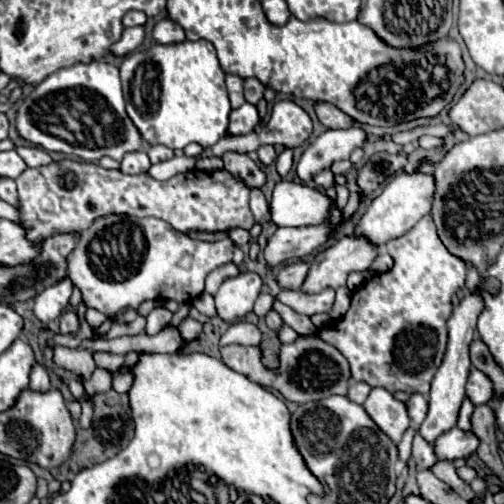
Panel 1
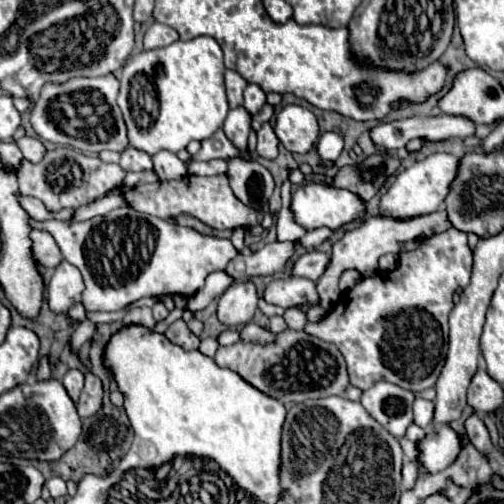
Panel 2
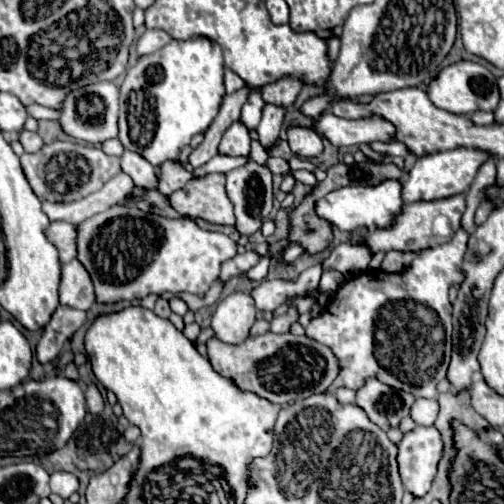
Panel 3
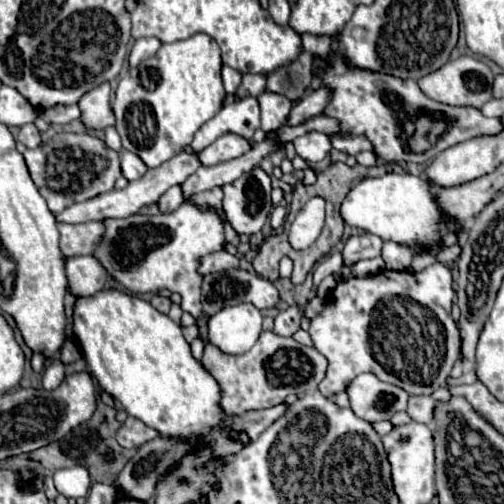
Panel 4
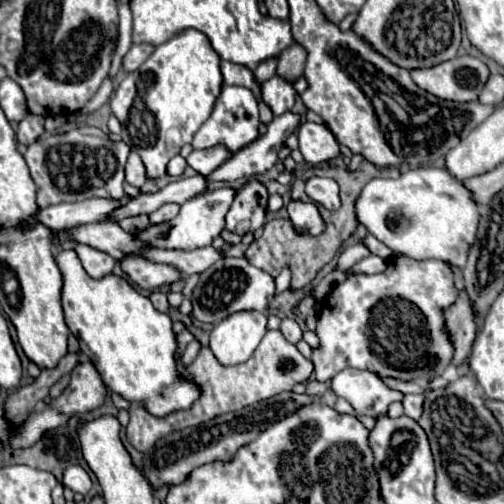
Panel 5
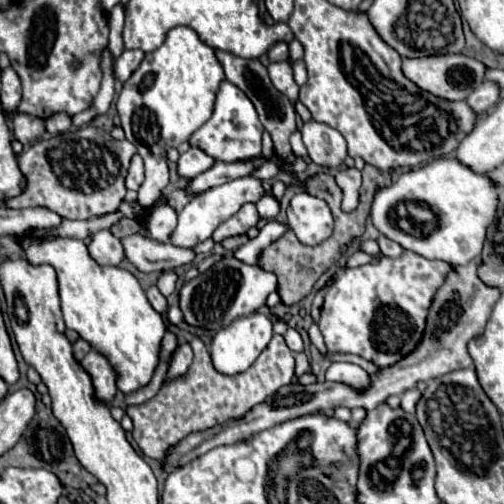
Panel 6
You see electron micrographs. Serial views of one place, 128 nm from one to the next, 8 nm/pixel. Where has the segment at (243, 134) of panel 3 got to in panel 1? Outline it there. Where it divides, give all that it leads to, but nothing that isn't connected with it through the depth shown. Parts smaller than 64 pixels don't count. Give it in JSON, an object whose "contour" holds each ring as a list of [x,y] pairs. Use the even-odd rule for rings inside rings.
{"contour":[[[242,104],[240,108],[230,112],[230,126],[228,132],[238,136],[238,134],[250,134],[254,130],[254,126],[260,122],[260,114],[258,108],[254,104]]]}

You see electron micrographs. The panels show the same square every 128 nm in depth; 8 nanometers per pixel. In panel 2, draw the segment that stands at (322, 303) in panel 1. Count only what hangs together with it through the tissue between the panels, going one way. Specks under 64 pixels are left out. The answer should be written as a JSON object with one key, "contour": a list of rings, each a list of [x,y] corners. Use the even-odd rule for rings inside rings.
{"contour":[[[286,278],[286,280],[272,280],[266,286],[264,300],[282,308],[290,306],[318,306],[320,296],[316,292],[316,284],[308,278]]]}

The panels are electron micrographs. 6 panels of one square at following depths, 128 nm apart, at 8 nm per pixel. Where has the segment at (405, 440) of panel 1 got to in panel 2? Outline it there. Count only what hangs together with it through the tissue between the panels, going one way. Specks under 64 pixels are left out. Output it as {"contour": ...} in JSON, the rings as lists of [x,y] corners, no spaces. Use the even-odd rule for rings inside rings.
{"contour":[[[406,462],[402,468],[402,478],[404,478],[404,488],[414,488],[418,476],[418,466],[414,462]]]}

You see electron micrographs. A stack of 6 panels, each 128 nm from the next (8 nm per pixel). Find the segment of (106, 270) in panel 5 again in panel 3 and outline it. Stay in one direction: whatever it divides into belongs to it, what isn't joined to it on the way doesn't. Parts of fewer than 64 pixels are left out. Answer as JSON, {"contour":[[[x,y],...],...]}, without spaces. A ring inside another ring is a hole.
{"contour":[[[72,260],[62,266],[62,278],[60,278],[60,296],[62,306],[88,310],[94,304],[94,286],[86,272],[86,268]]]}

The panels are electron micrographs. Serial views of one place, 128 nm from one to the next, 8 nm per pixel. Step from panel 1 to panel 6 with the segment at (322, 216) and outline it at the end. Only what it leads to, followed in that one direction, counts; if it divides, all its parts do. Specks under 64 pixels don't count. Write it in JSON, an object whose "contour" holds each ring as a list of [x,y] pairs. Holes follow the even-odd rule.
{"contour":[[[438,158],[418,170],[402,174],[394,184],[378,188],[372,202],[370,218],[374,228],[382,236],[394,240],[404,250],[416,252],[428,260],[444,260],[450,266],[460,266],[468,264],[470,260],[482,254],[482,244],[486,240],[486,226],[496,216],[496,204],[498,204],[498,190],[486,176],[472,172],[456,158]]]}

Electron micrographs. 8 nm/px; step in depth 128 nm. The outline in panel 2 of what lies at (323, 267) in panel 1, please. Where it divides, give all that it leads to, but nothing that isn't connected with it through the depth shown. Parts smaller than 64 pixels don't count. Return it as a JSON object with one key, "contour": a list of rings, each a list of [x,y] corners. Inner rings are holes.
{"contour":[[[434,212],[430,216],[412,218],[412,220],[394,220],[394,218],[384,218],[384,216],[372,216],[372,218],[364,220],[358,228],[348,230],[336,244],[332,244],[328,268],[324,270],[324,274],[316,282],[316,290],[320,294],[322,308],[332,310],[334,304],[338,302],[338,298],[340,298],[338,280],[340,280],[340,274],[344,270],[356,268],[362,276],[374,276],[378,272],[378,258],[382,254],[388,254],[388,252],[398,254],[398,252],[404,252],[404,250],[412,250],[412,248],[420,246],[420,242],[426,236],[430,236],[434,232],[448,230],[448,228],[450,228],[450,222],[446,218],[446,212]]]}

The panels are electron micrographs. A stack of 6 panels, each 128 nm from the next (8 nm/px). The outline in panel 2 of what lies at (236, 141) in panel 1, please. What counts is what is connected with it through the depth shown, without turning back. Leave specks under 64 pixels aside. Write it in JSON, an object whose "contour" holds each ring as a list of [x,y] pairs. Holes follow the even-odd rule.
{"contour":[[[218,130],[218,132],[214,132],[208,140],[202,142],[200,152],[194,154],[192,160],[196,160],[196,162],[198,162],[198,160],[214,160],[214,158],[228,160],[228,158],[234,158],[234,156],[246,156],[246,154],[250,154],[250,152],[248,152],[248,150],[246,150],[246,152],[238,150],[238,148],[226,138],[226,134],[224,134],[222,130]],[[152,170],[152,172],[130,172],[130,174],[126,176],[124,184],[126,184],[126,186],[138,186],[138,184],[156,182],[156,180],[158,180],[158,176],[156,176],[154,170]]]}

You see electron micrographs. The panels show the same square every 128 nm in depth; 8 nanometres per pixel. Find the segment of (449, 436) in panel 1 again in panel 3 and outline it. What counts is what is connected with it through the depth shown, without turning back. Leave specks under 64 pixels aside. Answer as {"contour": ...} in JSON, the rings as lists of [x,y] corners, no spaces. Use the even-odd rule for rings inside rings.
{"contour":[[[416,426],[398,444],[400,476],[406,490],[414,496],[424,496],[430,490],[442,458],[442,448],[442,436],[434,426]]]}

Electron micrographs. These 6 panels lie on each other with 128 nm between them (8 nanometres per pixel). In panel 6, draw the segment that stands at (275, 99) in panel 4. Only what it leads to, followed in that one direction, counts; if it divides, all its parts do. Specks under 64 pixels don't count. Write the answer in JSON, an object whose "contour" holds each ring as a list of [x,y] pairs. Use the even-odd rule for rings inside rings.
{"contour":[[[274,62],[268,66],[270,80],[278,92],[288,96],[292,104],[298,100],[298,84],[292,78],[292,66],[288,62]]]}

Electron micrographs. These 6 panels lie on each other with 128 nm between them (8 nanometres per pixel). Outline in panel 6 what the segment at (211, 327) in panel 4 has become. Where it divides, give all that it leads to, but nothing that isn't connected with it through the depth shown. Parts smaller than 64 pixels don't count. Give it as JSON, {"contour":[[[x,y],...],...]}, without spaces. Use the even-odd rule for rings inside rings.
{"contour":[[[254,312],[250,316],[242,316],[236,318],[232,324],[228,324],[226,328],[218,330],[212,344],[210,344],[210,354],[212,354],[212,362],[214,368],[222,374],[238,374],[242,370],[248,370],[252,366],[252,362],[260,356],[260,352],[268,346],[272,338],[272,322],[270,318],[260,312]]]}

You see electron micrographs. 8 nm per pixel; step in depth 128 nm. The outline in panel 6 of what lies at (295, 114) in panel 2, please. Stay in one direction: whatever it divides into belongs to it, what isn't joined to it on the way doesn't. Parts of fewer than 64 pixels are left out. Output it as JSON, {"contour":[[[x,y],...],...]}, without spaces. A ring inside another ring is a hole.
{"contour":[[[310,120],[310,122],[304,122],[300,132],[302,132],[302,142],[312,162],[326,168],[336,168],[344,162],[346,140],[342,138],[338,130],[330,128],[328,124]]]}

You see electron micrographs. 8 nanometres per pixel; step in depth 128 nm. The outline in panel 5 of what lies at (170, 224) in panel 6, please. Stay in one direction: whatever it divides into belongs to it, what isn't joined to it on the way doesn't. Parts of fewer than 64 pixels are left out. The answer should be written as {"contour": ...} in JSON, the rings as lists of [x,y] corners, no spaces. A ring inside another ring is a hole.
{"contour":[[[162,204],[156,212],[150,214],[150,224],[160,224],[160,222],[166,222],[170,218],[174,218],[178,214],[180,206],[178,204]]]}

